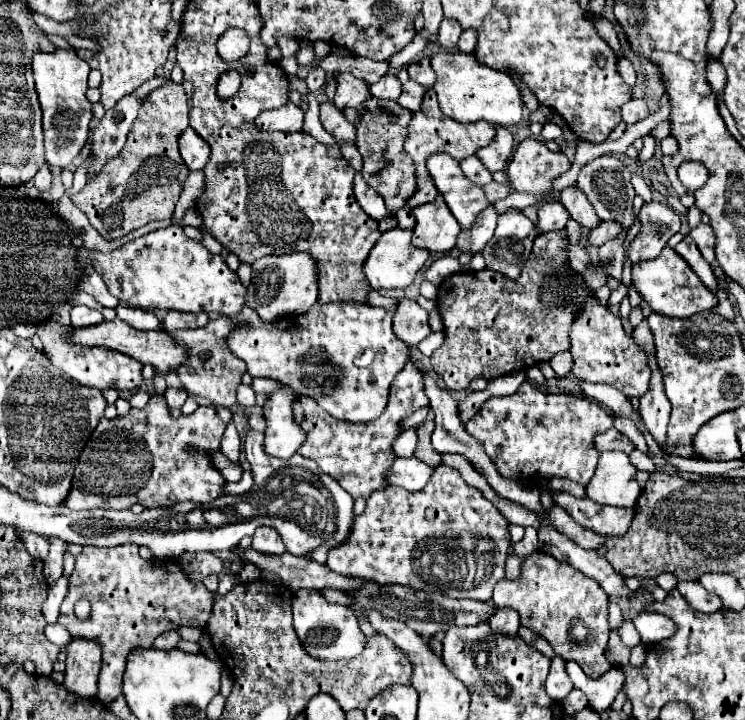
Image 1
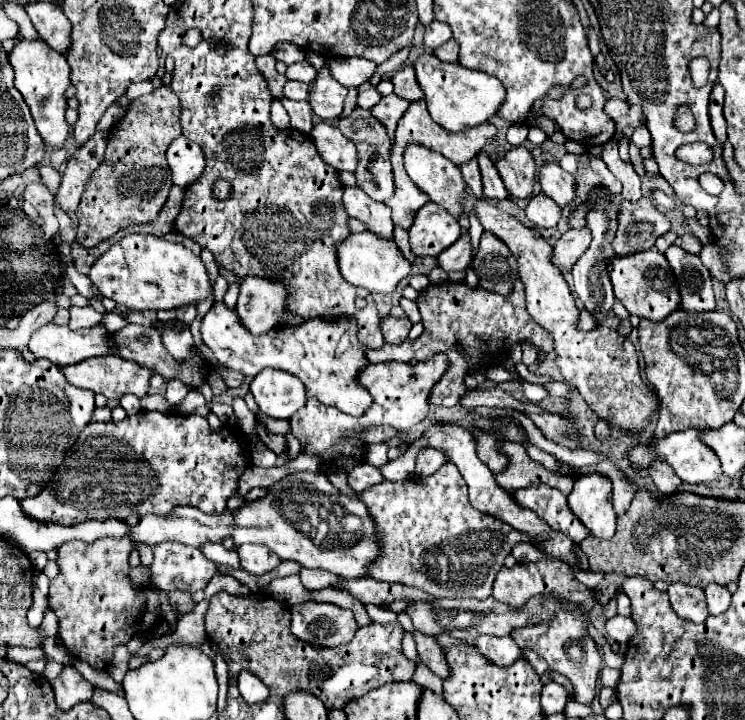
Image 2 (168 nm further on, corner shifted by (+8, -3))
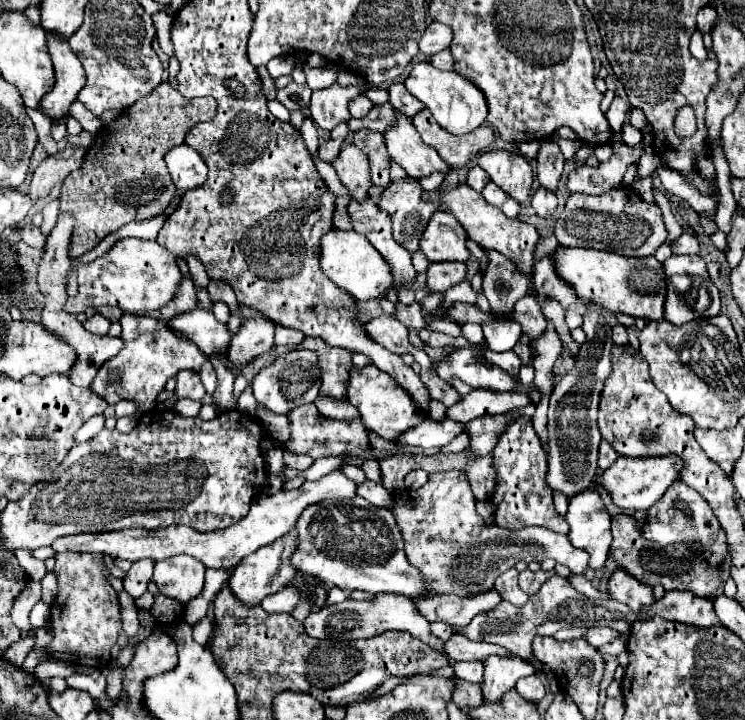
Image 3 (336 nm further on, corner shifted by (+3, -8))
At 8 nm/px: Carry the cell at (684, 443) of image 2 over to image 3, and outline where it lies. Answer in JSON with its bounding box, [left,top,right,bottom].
[597,456,681,510]

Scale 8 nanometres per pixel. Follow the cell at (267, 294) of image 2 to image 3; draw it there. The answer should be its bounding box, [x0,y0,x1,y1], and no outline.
[229,318,275,362]

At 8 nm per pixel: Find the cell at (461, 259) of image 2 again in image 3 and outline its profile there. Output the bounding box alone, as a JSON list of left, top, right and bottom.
[427,262,467,292]

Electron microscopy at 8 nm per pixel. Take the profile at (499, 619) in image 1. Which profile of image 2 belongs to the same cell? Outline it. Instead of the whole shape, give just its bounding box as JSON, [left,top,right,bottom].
[476,635,520,667]

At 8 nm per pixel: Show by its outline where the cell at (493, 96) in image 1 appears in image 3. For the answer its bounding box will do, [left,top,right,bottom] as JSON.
[403,62,487,136]

